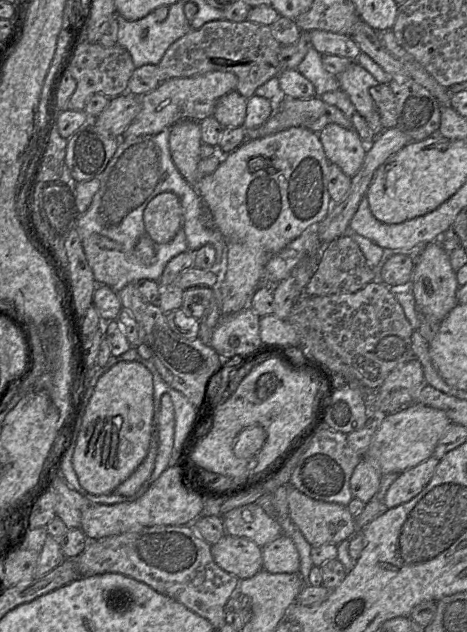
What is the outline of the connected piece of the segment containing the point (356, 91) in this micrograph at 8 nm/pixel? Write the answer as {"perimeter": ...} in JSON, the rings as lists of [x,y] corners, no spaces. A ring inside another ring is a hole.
{"perimeter":[[[352,61],[343,72],[335,77],[339,83],[339,88],[349,96],[367,126],[375,136],[380,135],[385,129],[369,93],[369,89],[378,85],[379,82],[356,61]]]}

